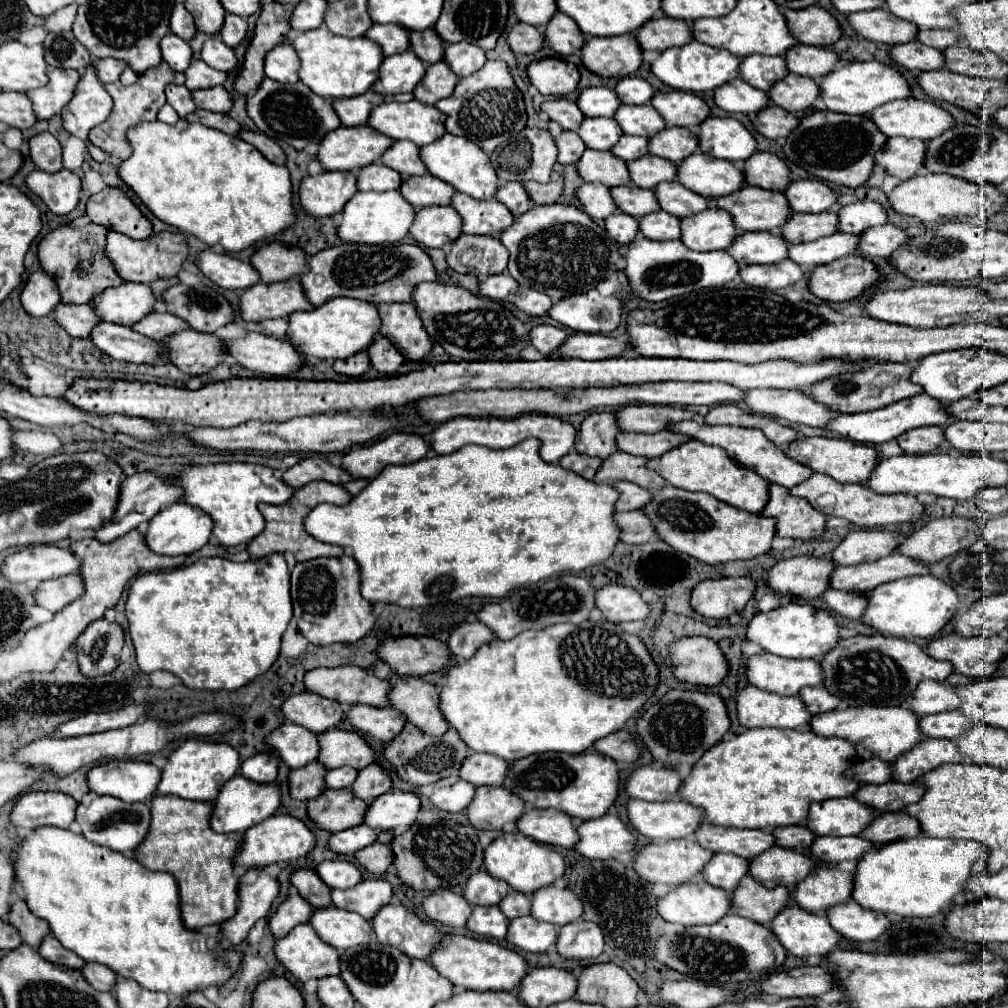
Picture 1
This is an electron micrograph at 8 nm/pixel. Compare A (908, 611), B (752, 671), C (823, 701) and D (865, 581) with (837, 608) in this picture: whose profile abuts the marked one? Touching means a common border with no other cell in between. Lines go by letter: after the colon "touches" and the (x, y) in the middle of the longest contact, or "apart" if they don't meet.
A: touches (865, 607)
B: apart
C: apart
D: touches (846, 591)

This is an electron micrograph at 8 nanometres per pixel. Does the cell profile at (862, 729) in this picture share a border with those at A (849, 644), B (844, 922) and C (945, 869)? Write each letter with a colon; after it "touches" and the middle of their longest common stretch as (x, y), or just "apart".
A: touches (876, 705)
B: apart
C: apart

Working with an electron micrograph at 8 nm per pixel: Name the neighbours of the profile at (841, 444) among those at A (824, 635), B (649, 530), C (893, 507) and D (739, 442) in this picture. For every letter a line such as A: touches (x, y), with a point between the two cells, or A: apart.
A: apart
B: apart
C: touches (836, 479)
D: touches (797, 461)

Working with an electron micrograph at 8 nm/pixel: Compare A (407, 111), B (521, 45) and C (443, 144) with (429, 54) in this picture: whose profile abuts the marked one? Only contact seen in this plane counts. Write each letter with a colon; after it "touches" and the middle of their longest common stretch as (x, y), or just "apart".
A: apart
B: apart
C: apart

